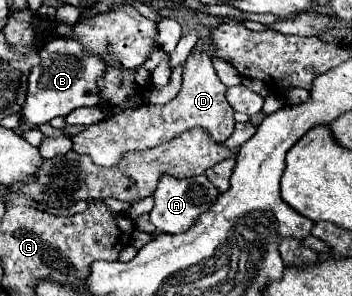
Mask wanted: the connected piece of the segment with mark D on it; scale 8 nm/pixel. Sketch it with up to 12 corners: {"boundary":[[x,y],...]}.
{"boundary":[[191,51],[181,91],[71,135],[113,167],[193,127],[225,143],[233,109],[211,57]]}

